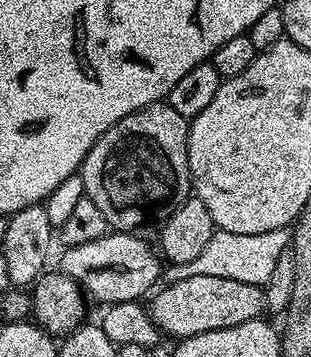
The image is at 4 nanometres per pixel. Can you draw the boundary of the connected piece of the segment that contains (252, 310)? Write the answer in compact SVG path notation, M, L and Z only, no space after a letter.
M188 276L188 280L164 286L149 299L148 309L150 319L158 325L159 331L163 335L171 334L174 340L200 336L200 332L216 332L216 328L236 328L236 324L248 324L248 320L262 318L266 310L266 291L263 287L244 284L240 280L224 280L224 276Z

